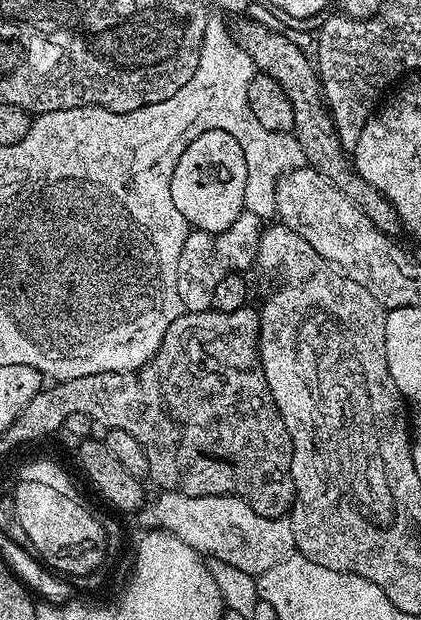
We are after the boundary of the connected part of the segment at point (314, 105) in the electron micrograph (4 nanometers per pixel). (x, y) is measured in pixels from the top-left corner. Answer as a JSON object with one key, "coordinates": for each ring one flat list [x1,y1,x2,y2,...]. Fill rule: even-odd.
{"coordinates":[[249,21,242,27,239,40,247,55,251,55,254,70,271,75,271,79,279,83,291,100,291,107,295,111,292,134,302,148,305,156,304,164,326,177,335,187,339,187,339,191,343,191,343,195,347,195,347,199,351,199,351,203,355,203,355,207,359,207,359,211,363,211,363,215,367,215,367,219,375,223,380,233,396,238,397,232,402,232,403,229,399,215,387,198,379,191,375,191,375,187,371,187,371,183,367,183,367,179,363,179,363,175,357,173,353,168,350,154,340,145,329,107,320,92,320,77,312,58,310,56,308,58,293,40,276,33,273,29,268,29,265,25,260,25,257,21]]}

